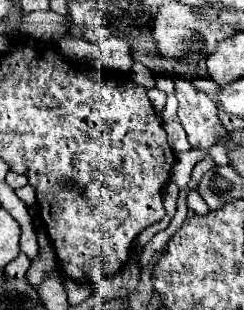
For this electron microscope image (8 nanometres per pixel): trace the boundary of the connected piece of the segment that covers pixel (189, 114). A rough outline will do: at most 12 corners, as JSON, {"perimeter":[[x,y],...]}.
{"perimeter":[[176,81],[178,117],[194,149],[228,135],[216,103],[192,81]]}

